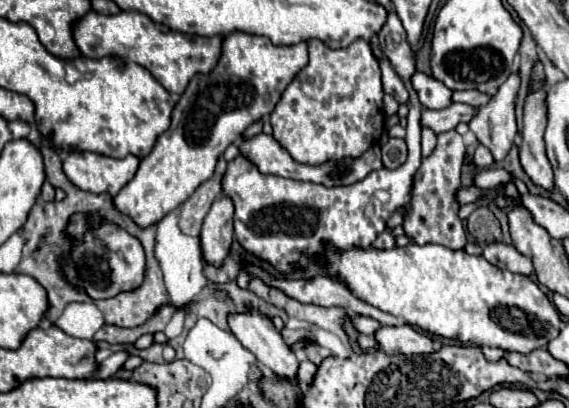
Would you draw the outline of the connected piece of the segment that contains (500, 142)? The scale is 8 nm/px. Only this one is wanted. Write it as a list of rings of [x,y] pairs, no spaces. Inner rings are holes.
[[[513,71],[499,87],[497,95],[493,95],[485,107],[479,107],[477,115],[469,121],[469,129],[477,135],[479,143],[493,153],[495,161],[501,161],[509,153],[517,135],[515,101],[519,85],[519,71]]]

